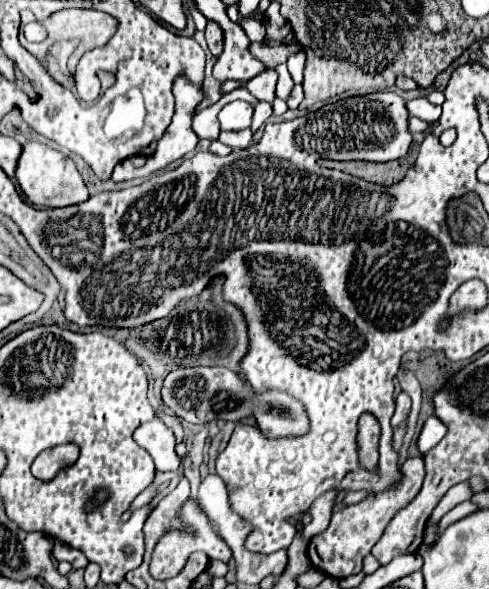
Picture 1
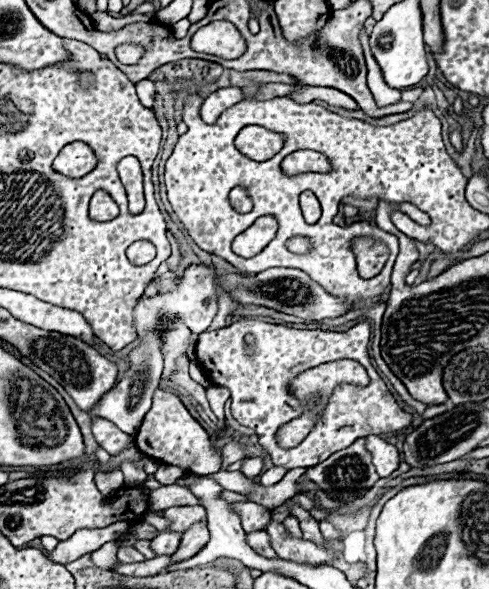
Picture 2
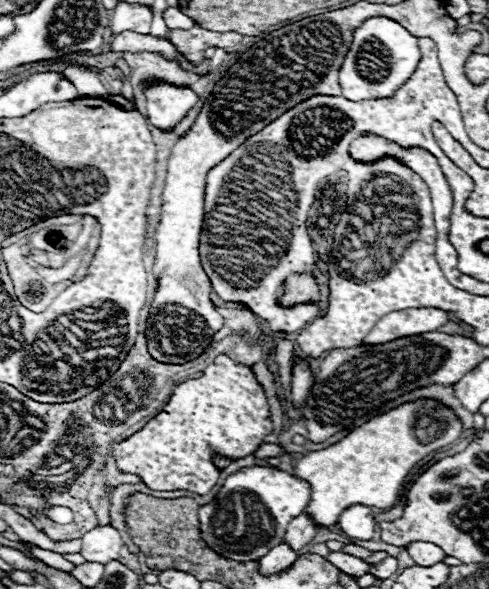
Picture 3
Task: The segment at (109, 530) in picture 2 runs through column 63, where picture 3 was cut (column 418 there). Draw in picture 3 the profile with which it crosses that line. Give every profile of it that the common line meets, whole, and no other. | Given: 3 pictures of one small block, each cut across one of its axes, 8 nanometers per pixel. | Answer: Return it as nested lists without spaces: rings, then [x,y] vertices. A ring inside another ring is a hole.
[[[412,542],[412,544],[408,544],[408,552],[410,552],[412,560],[422,566],[434,566],[446,558],[444,550],[430,542]]]

